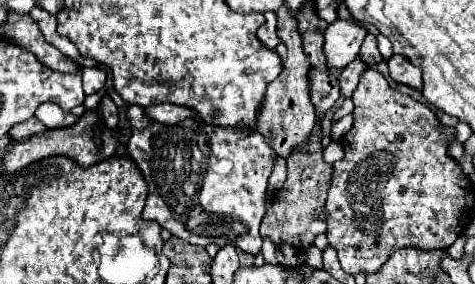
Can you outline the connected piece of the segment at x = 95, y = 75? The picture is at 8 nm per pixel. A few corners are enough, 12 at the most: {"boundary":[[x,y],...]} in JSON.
{"boundary":[[100,68],[82,70],[84,94],[96,94],[106,86]]}

